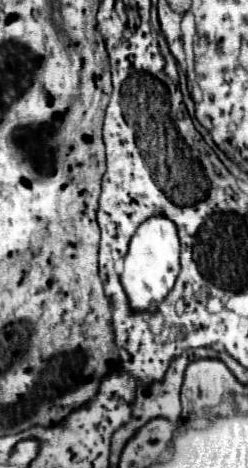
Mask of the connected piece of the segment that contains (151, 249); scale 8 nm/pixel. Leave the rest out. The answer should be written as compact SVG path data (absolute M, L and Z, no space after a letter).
M153 214L137 228L131 238L129 252L125 256L125 270L121 272L121 284L127 292L129 304L135 310L149 310L153 300L163 300L175 284L179 274L179 234L177 226L163 214Z

